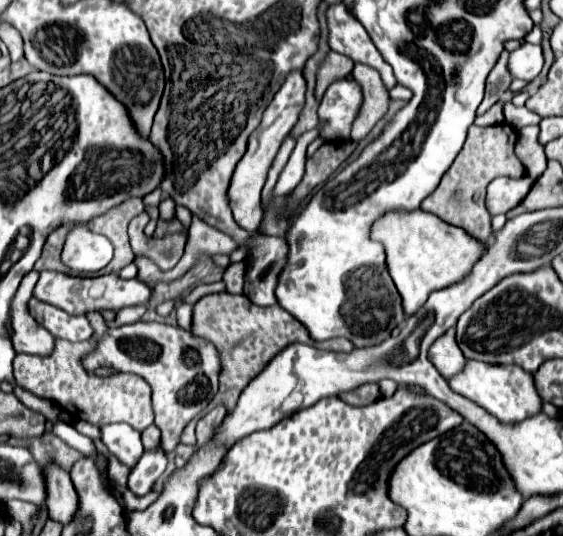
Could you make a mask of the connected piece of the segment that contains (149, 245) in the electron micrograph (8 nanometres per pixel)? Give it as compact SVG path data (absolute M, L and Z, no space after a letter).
M146 212L136 216L128 226L130 246L134 256L148 256L152 262L158 264L162 272L170 270L178 264L178 260L184 254L186 238L184 236L164 236L164 238L146 238L144 226L150 220Z

